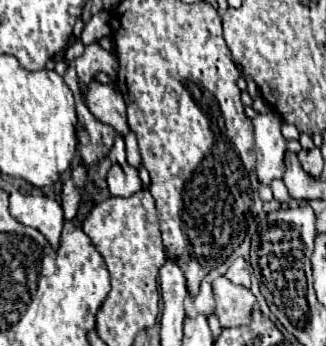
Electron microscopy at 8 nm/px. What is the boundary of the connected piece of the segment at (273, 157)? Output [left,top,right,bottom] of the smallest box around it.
[253,113,287,185]

